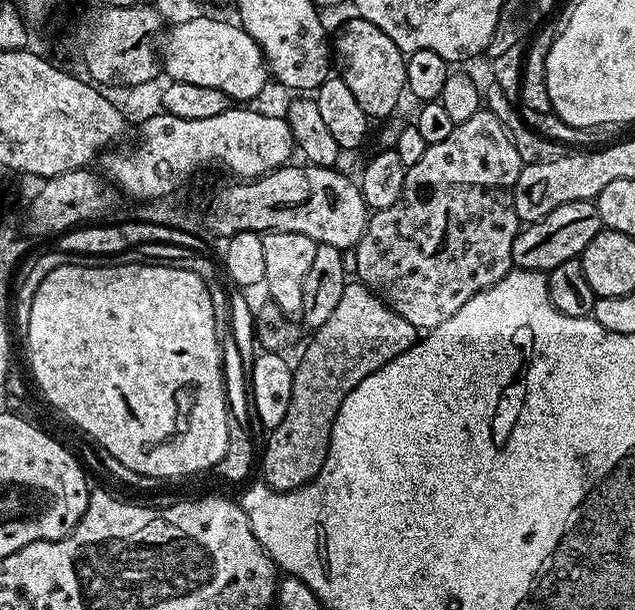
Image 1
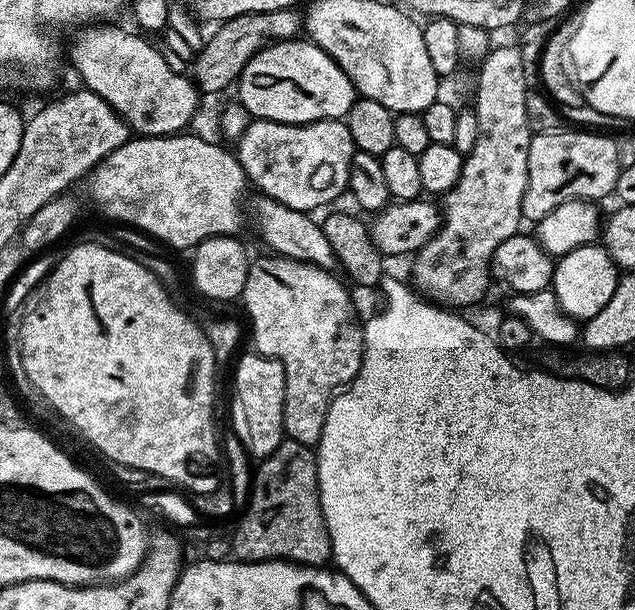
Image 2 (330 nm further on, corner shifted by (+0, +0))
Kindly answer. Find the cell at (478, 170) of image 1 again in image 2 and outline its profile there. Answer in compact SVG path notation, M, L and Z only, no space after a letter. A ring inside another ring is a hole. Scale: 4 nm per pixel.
M493 47L478 65L480 77L476 80L476 104L474 104L475 114L482 122L478 140L474 148L465 155L458 182L442 197L442 223L439 232L415 253L411 261L412 276L417 284L415 287L428 290L437 296L435 297L437 301L445 300L440 302L456 310L466 304L478 303L487 294L488 283L493 283L494 280L492 256L507 245L504 243L519 230L520 224L522 225L522 198L528 185L528 151L534 135L528 126L526 114L530 86L524 78L520 48Z

